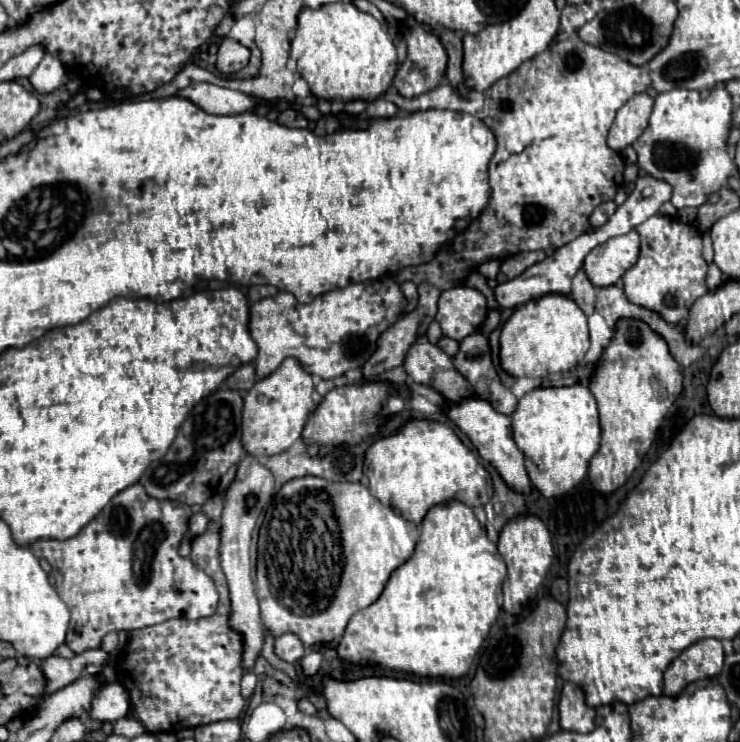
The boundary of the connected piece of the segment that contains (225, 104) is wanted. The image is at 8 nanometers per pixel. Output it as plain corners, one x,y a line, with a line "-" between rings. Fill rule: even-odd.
193,83
185,89
181,89
177,95
193,101
197,107
201,107
203,111
213,113
213,115
245,113
245,111
251,111
257,103
257,99
253,99
241,91
225,89
225,87
219,87
213,83

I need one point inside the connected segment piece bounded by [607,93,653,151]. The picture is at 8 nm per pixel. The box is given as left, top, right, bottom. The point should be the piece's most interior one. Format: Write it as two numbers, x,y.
632,118

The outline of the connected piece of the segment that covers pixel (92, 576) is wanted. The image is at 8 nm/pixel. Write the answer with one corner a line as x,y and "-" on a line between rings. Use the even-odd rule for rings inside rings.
135,483
119,493
109,505
107,515
99,515
83,533
65,541
43,539
31,545
37,557
47,559
51,565
51,575
59,587
61,599
71,611
71,625
65,643
73,653
83,653
87,649
101,647
101,639
109,631
133,631
149,625
159,625
167,619
187,617
201,619
211,617
219,603
219,593
215,583
201,571
191,559
179,555
179,543
187,531
187,521
191,509
187,505
175,505
171,501
159,501
145,493
141,483

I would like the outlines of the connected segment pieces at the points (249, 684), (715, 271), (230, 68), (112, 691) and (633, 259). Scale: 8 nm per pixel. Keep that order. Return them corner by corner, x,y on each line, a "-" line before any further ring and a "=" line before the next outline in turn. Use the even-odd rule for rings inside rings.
245,673
245,675
243,675
243,681
241,681
241,693
243,693
245,699
251,697
253,689
255,689
255,683
257,683
257,677
255,677
253,673
=
711,263
711,265
709,265
709,271
707,271
707,287
713,291
713,289
717,289
721,283
723,283
723,273
719,271
719,267
717,267
715,263
=
225,37
223,43
219,45
217,53
217,69
221,73
237,73
249,63
249,49
239,45
237,41
=
107,683
103,685
93,701
89,715
97,721
117,721
129,713
129,693
121,683
=
629,231
627,235
619,235
609,239
603,245
597,245
585,257
585,273
595,287
615,285
621,275
637,263
639,257
639,235

